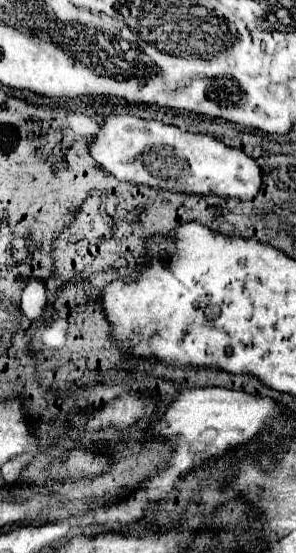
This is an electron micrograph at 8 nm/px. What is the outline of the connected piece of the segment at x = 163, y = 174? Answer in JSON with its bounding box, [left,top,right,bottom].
[91,114,263,200]

